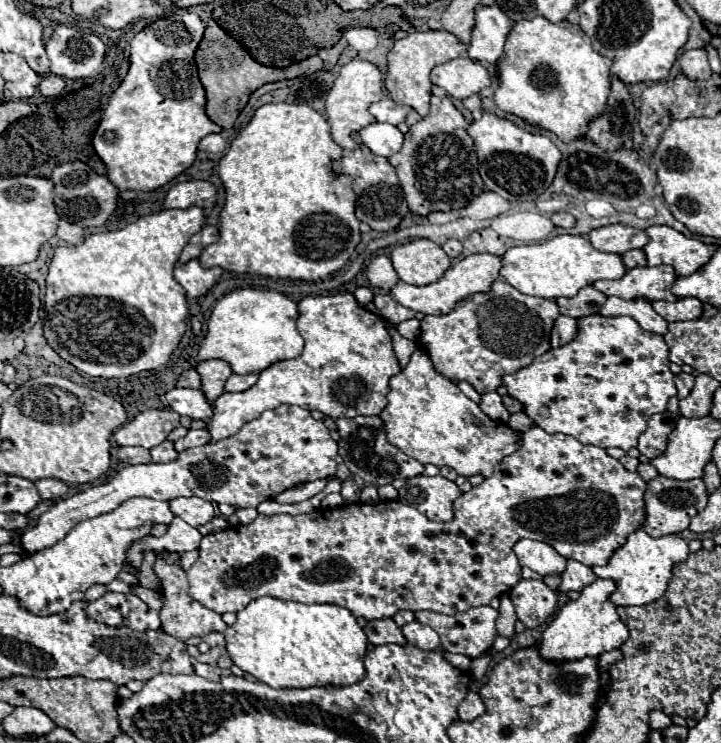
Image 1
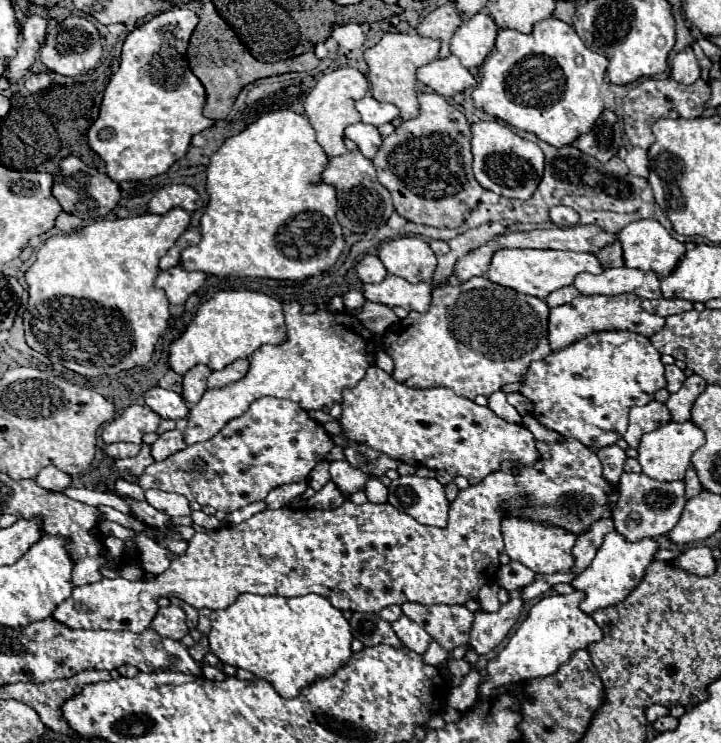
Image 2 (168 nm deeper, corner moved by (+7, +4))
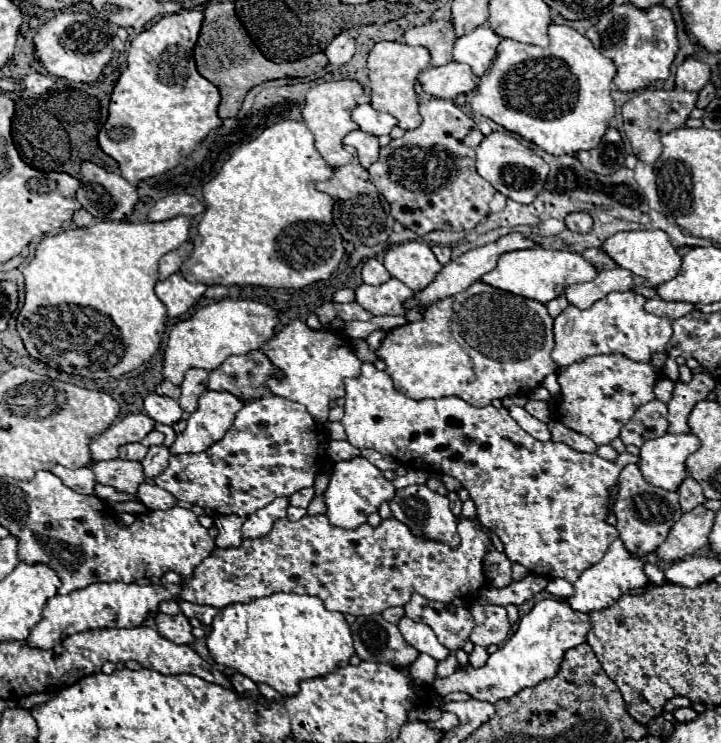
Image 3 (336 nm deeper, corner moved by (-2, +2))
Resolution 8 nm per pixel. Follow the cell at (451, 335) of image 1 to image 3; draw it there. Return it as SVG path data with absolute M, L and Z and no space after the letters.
M475 282L465 292L429 306L423 320L389 330L375 354L385 362L385 372L391 376L395 390L411 400L457 396L471 406L489 406L495 398L527 396L541 386L543 378L559 368L551 360L553 346L553 318L541 302Z

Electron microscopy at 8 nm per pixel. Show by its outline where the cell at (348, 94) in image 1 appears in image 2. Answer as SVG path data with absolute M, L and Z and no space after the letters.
M346 66L346 68L338 68L338 70L332 70L332 72L326 72L318 80L314 90L306 96L306 100L304 100L306 116L312 122L312 126L316 130L316 140L324 148L328 158L348 152L348 148L344 144L344 128L360 120L360 114L354 108L354 104L356 104L356 100L364 98L368 92L370 92L370 84L368 84L366 76L358 68Z

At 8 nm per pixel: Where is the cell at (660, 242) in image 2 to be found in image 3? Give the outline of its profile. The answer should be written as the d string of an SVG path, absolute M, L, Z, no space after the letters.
M639 230L639 232L617 232L611 238L607 238L601 244L601 250L621 268L633 272L635 276L645 278L645 284L649 288L659 286L661 282L671 280L679 268L681 268L681 256L679 252L671 246L669 238L661 230Z

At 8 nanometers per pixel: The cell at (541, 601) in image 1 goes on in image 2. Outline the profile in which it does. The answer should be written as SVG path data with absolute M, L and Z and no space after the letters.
M522 588L510 592L510 602L502 604L498 612L484 612L484 620L474 620L472 632L470 632L470 644L476 650L478 656L488 654L518 622L518 616L524 608L522 600Z

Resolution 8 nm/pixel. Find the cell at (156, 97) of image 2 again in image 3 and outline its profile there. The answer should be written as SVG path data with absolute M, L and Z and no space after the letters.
M183 10L179 14L163 16L149 30L143 30L137 38L133 38L127 50L127 70L119 76L111 92L109 118L99 132L99 146L105 154L119 162L121 176L131 184L173 170L179 158L191 154L195 146L211 132L211 128L221 126L221 118L217 116L217 106L221 100L219 90L197 72L193 60L193 48L201 22L203 12L199 10Z

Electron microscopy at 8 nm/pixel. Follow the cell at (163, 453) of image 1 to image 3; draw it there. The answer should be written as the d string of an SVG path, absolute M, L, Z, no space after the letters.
M107 460L107 462L95 462L93 472L97 476L97 482L103 486L113 486L119 492L135 494L139 484L145 482L143 468L139 462L129 460Z

